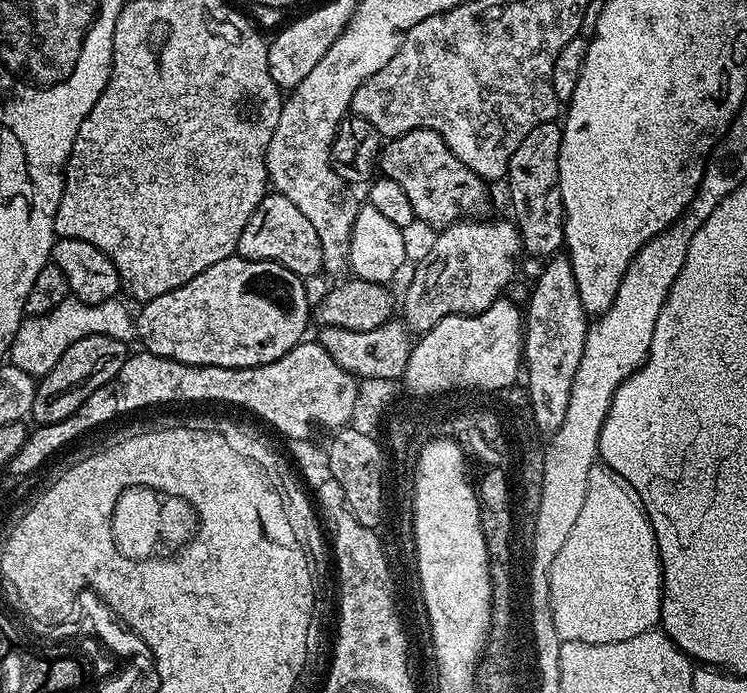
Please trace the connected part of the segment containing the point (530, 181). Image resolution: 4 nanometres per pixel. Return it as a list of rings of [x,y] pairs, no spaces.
[[[556,120],[534,126],[522,146],[514,150],[508,163],[508,196],[512,199],[514,223],[520,230],[523,251],[532,256],[551,258],[564,248],[564,207],[558,182],[558,154],[562,142],[562,128]]]

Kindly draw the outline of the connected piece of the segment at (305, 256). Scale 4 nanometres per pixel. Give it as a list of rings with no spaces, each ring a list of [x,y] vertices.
[[[269,191],[258,202],[254,214],[250,214],[250,222],[246,222],[246,230],[242,230],[242,238],[238,238],[238,246],[235,255],[247,260],[269,260],[286,266],[294,274],[302,278],[316,276],[324,268],[322,258],[322,242],[314,226],[290,198],[286,198],[281,192]]]

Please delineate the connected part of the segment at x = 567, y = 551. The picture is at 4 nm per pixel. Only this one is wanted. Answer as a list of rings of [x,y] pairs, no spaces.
[[[597,462],[590,466],[590,478],[586,478],[586,502],[582,502],[582,510],[578,510],[578,518],[574,518],[574,527],[570,530],[566,542],[562,542],[562,550],[552,559],[548,567],[550,606],[553,610],[554,626],[563,640],[570,642],[590,642],[591,644],[609,644],[610,642],[626,642],[626,638],[638,638],[638,634],[651,632],[660,624],[660,598],[664,595],[664,569],[660,566],[660,551],[648,513],[640,496],[610,465]]]

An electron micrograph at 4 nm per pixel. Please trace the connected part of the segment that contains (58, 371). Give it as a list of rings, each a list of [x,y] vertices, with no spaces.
[[[102,334],[78,338],[78,342],[74,342],[74,346],[70,346],[66,354],[62,354],[62,358],[54,362],[54,370],[39,377],[34,394],[34,406],[30,413],[31,419],[36,419],[35,423],[41,425],[70,418],[70,414],[74,414],[74,410],[78,410],[78,406],[82,406],[82,402],[86,402],[86,398],[90,398],[94,390],[98,390],[98,386],[106,386],[106,382],[110,382],[110,378],[114,378],[114,374],[122,370],[129,355],[129,345],[118,338]]]

